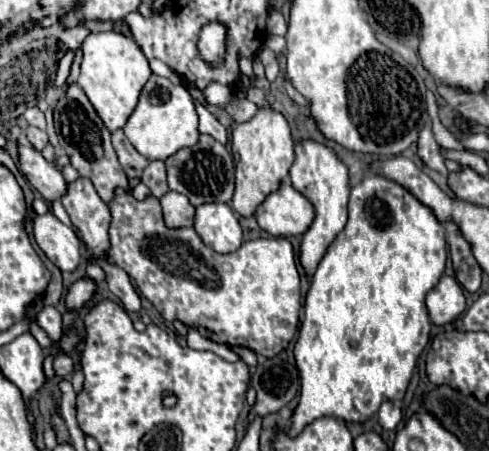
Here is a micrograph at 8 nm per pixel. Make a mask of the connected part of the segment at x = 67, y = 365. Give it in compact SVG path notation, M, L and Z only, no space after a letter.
M67 354L55 356L55 360L53 360L53 370L55 370L55 376L57 376L57 378L63 378L63 376L67 376L67 374L73 372L73 360L71 360Z

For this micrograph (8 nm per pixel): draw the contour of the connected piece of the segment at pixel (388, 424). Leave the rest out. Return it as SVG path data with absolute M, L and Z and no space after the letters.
M387 400L387 402L381 404L377 414L379 414L379 424L385 430L395 430L397 424L401 422L401 404L393 402L393 400Z

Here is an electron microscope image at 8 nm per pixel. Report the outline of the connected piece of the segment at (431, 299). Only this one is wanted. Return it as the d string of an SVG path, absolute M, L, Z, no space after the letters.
M443 274L441 280L433 290L427 294L427 310L431 316L431 322L437 326L445 326L453 320L457 320L465 310L465 296L463 288L453 276Z

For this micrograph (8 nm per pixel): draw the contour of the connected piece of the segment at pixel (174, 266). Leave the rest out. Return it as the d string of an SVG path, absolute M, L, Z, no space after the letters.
M117 188L115 194L113 194L113 200L107 204L109 210L111 210L111 224L109 224L109 240L111 240L111 246L105 254L107 262L109 264L115 264L119 268L123 268L129 278L135 282L137 290L141 296L145 296L155 308L157 312L167 320L167 322L173 322L173 320L181 320L183 324L187 324L189 328L195 328L201 336L213 340L213 342L221 342L221 344L227 344L227 346L245 346L245 348L251 348L253 352L257 354L263 354L267 358L271 356L277 356L279 352L283 352L287 348L287 344L291 342L291 338L295 336L295 330L297 330L297 324L299 324L299 310L301 310L301 292L299 292L299 272L297 272L297 262L295 262L295 254L293 254L293 246L289 240L285 238L257 238L257 240L249 240L249 242L243 242L239 250L235 252L229 252L229 254L219 254L215 250L211 250L209 246L203 244L203 240L199 238L199 234L189 226L189 228L167 228L165 226L165 220L163 220L163 214L161 214L161 204L159 204L159 198L153 198L153 196L147 196L145 200L135 200L133 194L129 190L121 190Z

